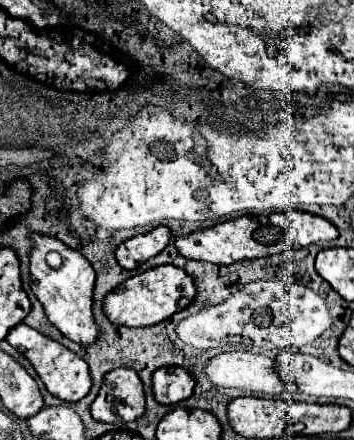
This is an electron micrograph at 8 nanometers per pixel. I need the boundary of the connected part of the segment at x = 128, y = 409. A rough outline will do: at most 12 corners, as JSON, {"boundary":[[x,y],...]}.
{"boundary":[[113,369],[91,403],[103,423],[135,421],[145,393],[133,369]]}

